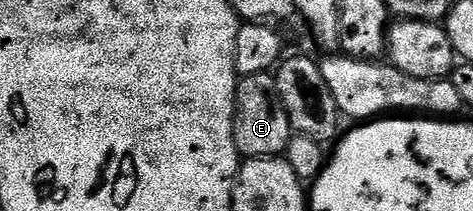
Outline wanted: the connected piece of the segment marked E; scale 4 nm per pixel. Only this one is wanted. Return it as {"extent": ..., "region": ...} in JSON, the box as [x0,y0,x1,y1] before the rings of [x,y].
{"extent":[234,71,292,159],"region":[[[270,71],[239,78],[238,97],[234,101],[234,140],[239,156],[246,159],[273,159],[285,156],[292,128],[288,113],[274,94],[274,75]]]}

